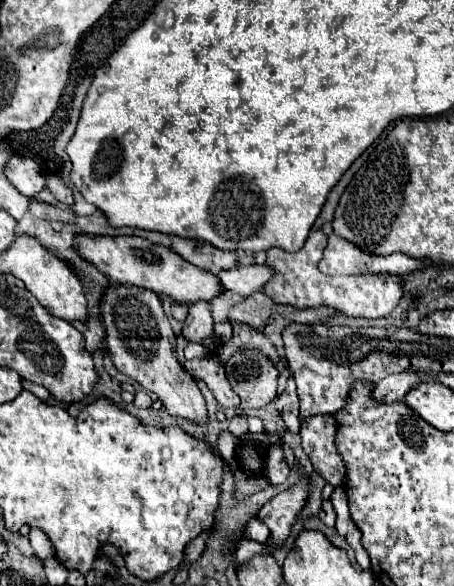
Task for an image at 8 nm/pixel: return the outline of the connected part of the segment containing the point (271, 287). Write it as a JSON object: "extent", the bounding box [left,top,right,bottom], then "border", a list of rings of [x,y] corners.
{"extent":[263,231,403,317],"border":[[[311,231],[305,245],[295,251],[281,251],[281,249],[269,249],[267,251],[267,263],[275,269],[275,277],[263,287],[263,291],[275,301],[275,303],[287,303],[295,307],[319,307],[329,305],[339,309],[345,315],[353,317],[385,317],[389,315],[395,305],[399,303],[403,291],[401,283],[397,281],[397,275],[351,275],[351,277],[329,277],[323,275],[317,269],[317,263],[321,261],[323,249],[327,245],[327,237],[321,231]]]}

